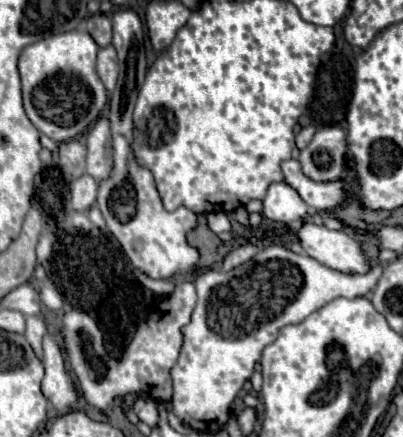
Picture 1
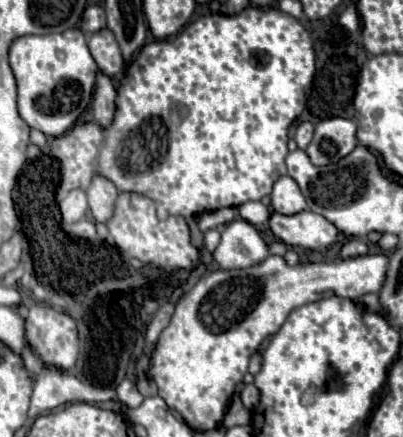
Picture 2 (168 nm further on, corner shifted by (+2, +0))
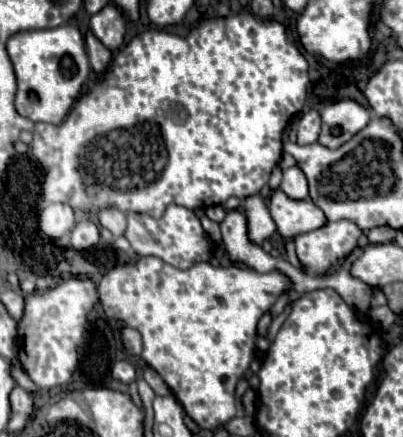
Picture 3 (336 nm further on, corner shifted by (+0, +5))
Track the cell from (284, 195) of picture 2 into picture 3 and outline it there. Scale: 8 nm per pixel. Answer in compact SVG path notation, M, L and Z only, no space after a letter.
M290 167L282 171L280 191L284 191L290 199L310 199L308 197L308 183L304 173L298 167Z

